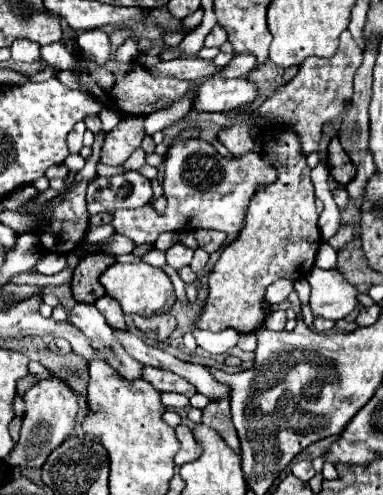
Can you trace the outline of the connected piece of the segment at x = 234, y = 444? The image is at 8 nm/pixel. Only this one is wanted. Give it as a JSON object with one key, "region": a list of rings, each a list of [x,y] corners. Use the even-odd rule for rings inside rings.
{"region":[[[227,400],[209,402],[209,404],[203,408],[201,424],[213,428],[215,432],[219,430],[221,438],[225,440],[225,444],[231,446],[233,450],[239,450],[239,438],[237,438],[235,426],[231,424],[231,412],[229,412],[229,402],[227,402]]]}

